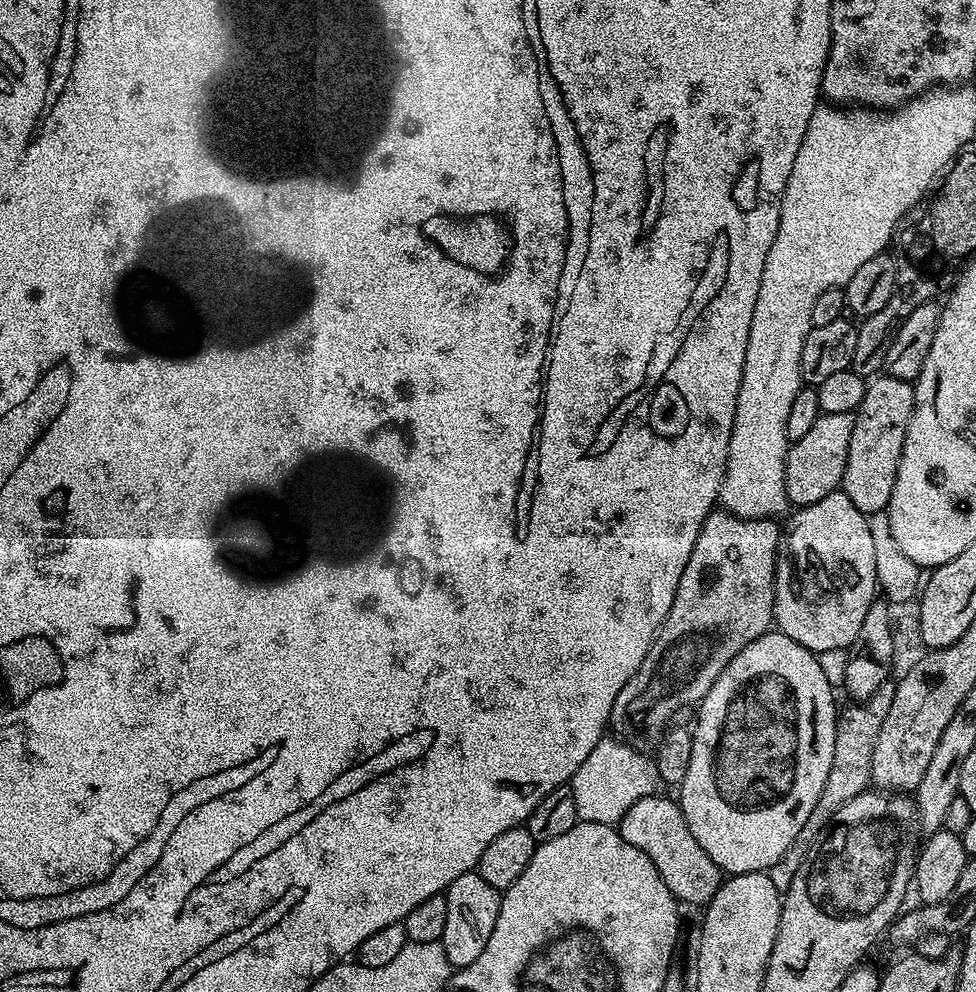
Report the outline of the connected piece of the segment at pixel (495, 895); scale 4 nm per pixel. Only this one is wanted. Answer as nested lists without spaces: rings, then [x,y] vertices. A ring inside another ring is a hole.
[[[473,870],[462,874],[462,878],[454,878],[446,893],[446,930],[443,945],[446,958],[453,969],[465,968],[486,950],[486,942],[490,942],[490,934],[494,934],[494,922],[498,922],[501,889],[490,886],[479,871]]]

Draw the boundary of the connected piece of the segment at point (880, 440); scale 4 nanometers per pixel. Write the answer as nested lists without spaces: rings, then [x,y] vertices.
[[[877,374],[867,381],[864,397],[856,407],[854,434],[850,436],[850,454],[846,456],[846,470],[842,481],[842,490],[858,510],[865,514],[883,513],[890,502],[890,494],[894,494],[894,482],[898,478],[898,462],[902,458],[902,446],[906,442],[906,430],[910,426],[910,418],[916,409],[916,390],[911,380],[894,378],[887,374]]]

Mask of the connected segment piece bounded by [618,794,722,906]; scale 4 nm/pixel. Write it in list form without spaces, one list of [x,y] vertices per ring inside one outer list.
[[[657,794],[634,802],[634,806],[630,806],[621,818],[618,831],[626,842],[630,842],[630,846],[638,846],[638,850],[654,862],[662,882],[666,882],[670,894],[681,905],[706,906],[714,894],[718,894],[722,883],[720,867],[714,858],[710,858],[710,854],[706,854],[706,850],[702,850],[702,846],[698,846],[694,834],[690,834],[690,826],[686,826],[679,803],[673,797],[671,800],[668,796]]]

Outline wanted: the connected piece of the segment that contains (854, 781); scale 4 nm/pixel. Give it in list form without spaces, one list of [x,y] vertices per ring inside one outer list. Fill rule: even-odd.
[[[889,682],[883,684],[869,700],[849,703],[849,708],[839,713],[836,722],[836,737],[834,738],[834,762],[830,762],[830,774],[826,777],[826,786],[806,822],[800,831],[800,836],[782,854],[782,858],[774,867],[767,871],[774,882],[774,886],[781,894],[787,892],[790,882],[794,882],[794,874],[802,866],[804,857],[808,855],[809,847],[821,830],[830,822],[830,818],[850,798],[858,798],[858,794],[869,791],[872,784],[872,759],[874,758],[874,742],[878,742],[878,730],[882,730],[882,722],[886,722],[886,714],[890,711],[890,702],[894,702],[896,684]]]

